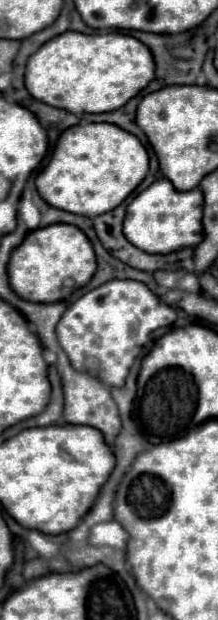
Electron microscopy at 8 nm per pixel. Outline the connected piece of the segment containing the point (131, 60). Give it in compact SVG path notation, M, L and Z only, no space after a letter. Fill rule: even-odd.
M66 31L46 41L26 65L28 93L52 107L70 113L106 113L120 109L128 99L142 91L154 79L154 57L136 37L110 31L86 35Z

